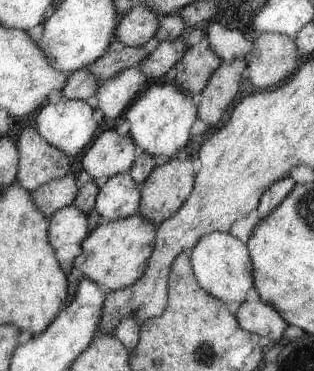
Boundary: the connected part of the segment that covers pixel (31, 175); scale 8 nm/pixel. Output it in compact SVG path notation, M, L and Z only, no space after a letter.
M35 126L22 130L17 138L19 162L16 184L33 192L52 180L70 174L72 159L54 145L48 144Z

